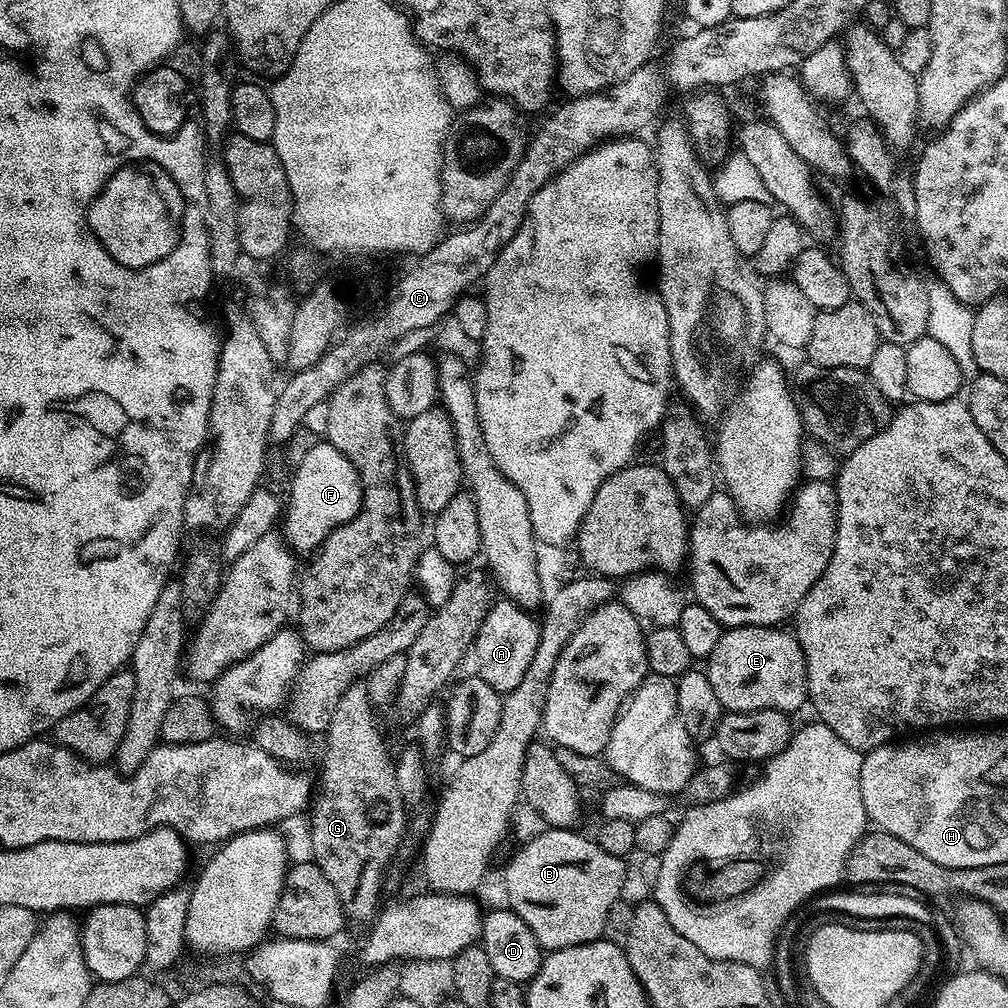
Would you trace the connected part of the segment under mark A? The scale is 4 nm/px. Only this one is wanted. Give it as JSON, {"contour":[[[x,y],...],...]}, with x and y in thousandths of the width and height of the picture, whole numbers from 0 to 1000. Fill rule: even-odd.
{"contour":[[[503,593],[493,594],[485,603],[471,633],[471,666],[490,686],[503,688],[510,685],[510,681],[514,681],[514,677],[518,677],[522,661],[526,661],[526,653],[530,653],[530,645],[534,645],[535,632],[536,620],[525,604]]]}

